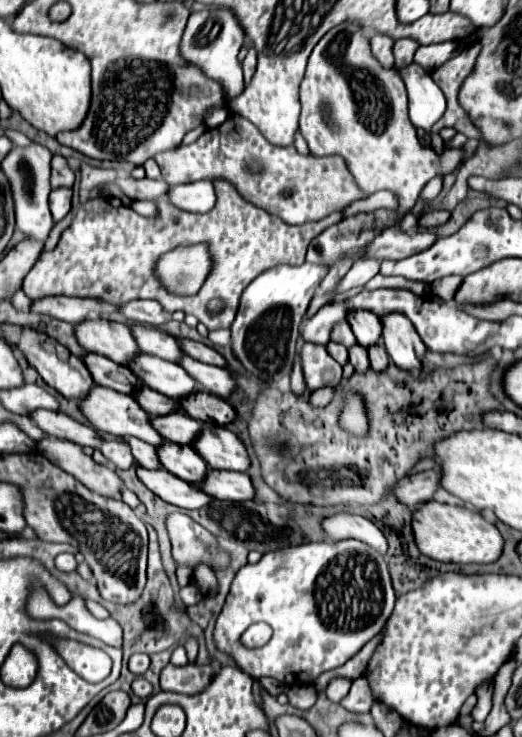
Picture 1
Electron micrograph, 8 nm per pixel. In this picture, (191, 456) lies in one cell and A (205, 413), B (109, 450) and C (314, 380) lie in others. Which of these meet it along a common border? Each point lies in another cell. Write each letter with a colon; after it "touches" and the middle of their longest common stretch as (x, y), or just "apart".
A: apart
B: apart
C: apart

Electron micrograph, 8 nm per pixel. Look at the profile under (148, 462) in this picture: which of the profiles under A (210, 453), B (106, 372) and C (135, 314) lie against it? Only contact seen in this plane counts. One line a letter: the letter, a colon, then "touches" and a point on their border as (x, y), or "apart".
A: apart
B: apart
C: apart

